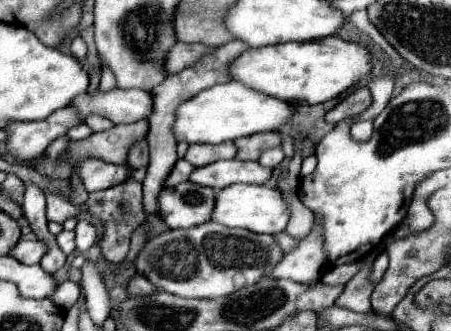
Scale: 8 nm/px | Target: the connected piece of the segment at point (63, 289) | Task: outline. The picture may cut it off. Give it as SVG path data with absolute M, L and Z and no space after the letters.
M64 281L58 285L58 289L54 289L54 293L50 295L50 301L54 301L54 305L62 307L64 311L68 311L80 297L80 287L74 281Z

